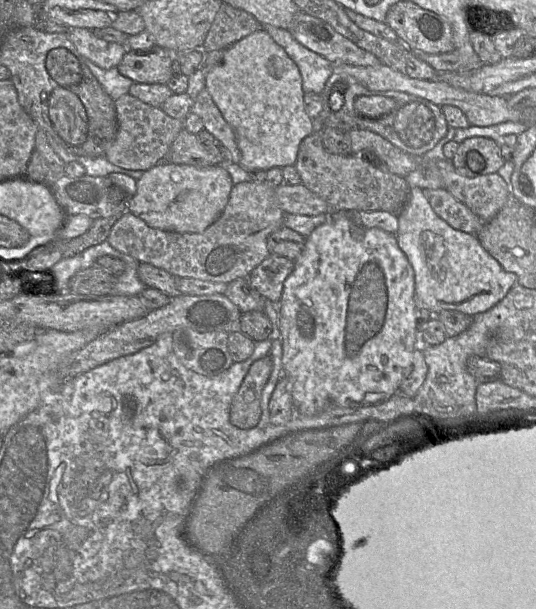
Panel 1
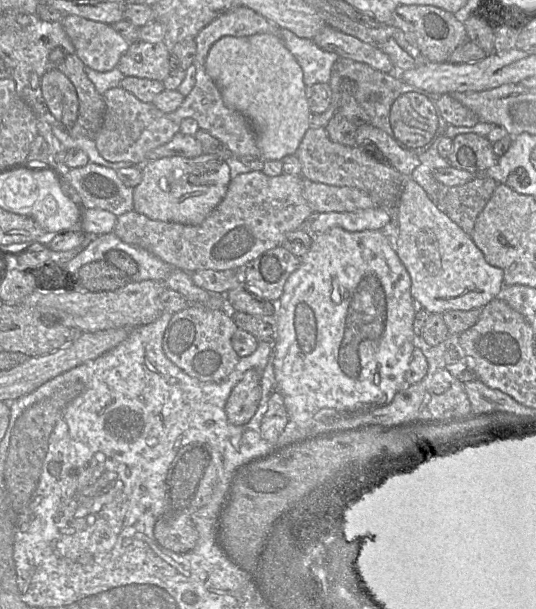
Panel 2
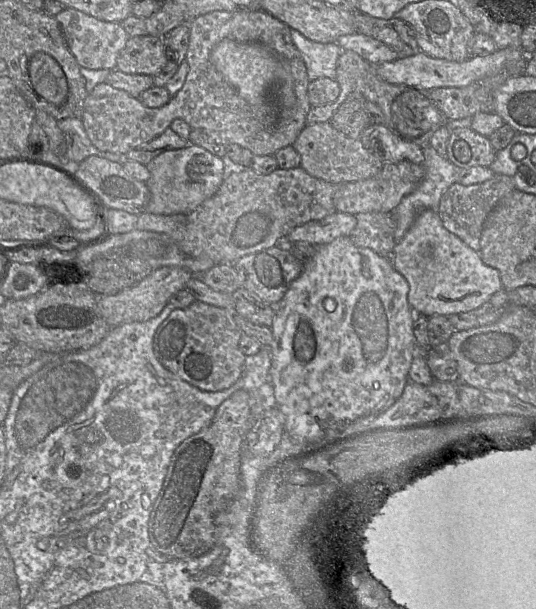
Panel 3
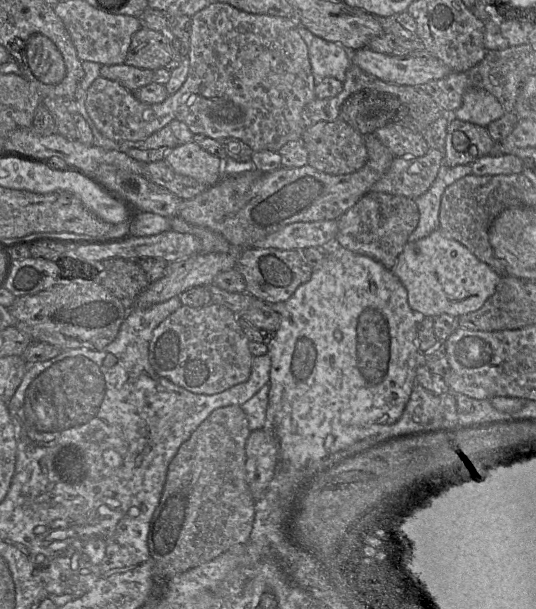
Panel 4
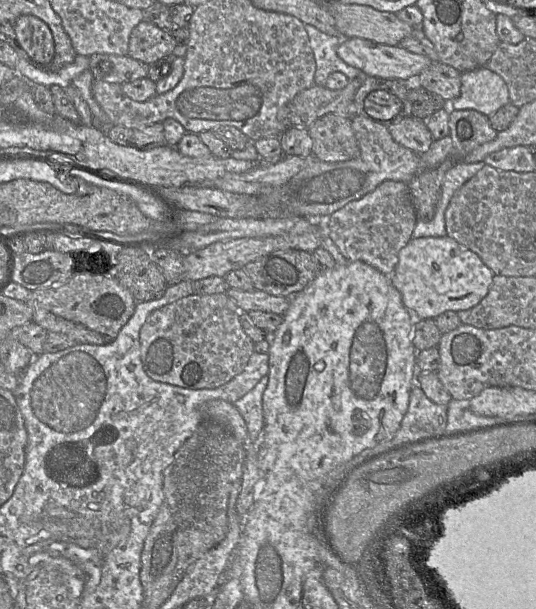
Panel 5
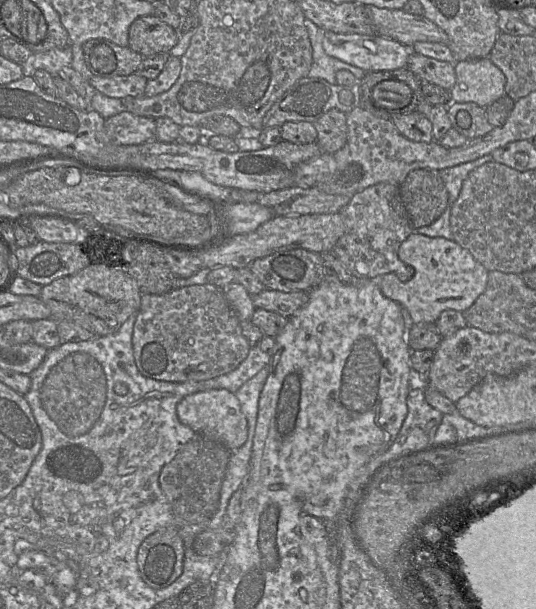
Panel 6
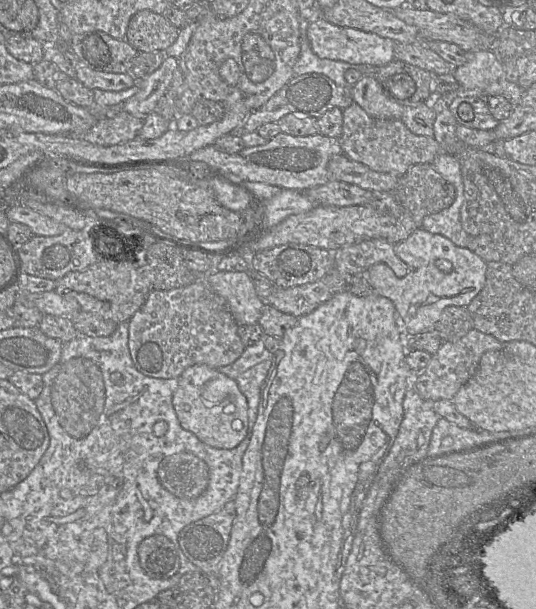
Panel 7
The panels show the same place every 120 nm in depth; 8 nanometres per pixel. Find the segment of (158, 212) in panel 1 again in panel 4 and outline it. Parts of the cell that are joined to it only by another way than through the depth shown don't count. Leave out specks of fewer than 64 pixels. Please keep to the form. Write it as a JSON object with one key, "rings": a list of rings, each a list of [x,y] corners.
{"rings":[[[193,141],[177,145],[163,160],[177,174],[190,176],[206,186],[212,186],[220,180],[221,159]]]}

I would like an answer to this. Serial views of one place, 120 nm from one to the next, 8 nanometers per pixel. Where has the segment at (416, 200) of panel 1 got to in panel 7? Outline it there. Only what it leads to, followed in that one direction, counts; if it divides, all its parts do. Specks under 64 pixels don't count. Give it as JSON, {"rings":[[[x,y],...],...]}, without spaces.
{"rings":[[[418,228],[406,240],[395,245],[395,253],[409,267],[406,276],[398,278],[384,263],[371,266],[365,276],[375,294],[392,301],[398,315],[404,321],[408,336],[434,329],[447,306],[467,307],[485,286],[487,262],[467,247],[456,246],[440,234],[433,234]]]}

